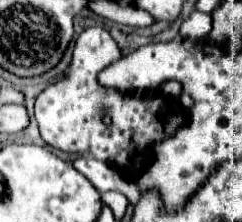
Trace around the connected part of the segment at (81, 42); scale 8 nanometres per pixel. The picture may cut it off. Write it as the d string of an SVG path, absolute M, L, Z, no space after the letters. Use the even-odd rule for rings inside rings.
M85 28L77 38L67 76L61 82L47 86L37 96L35 118L47 144L63 152L91 154L97 160L131 174L145 168L145 162L151 158L151 146L181 128L187 122L187 114L179 106L179 100L163 94L125 94L101 88L97 74L119 58L121 52L105 28ZM105 116L113 116L111 126L103 124Z

